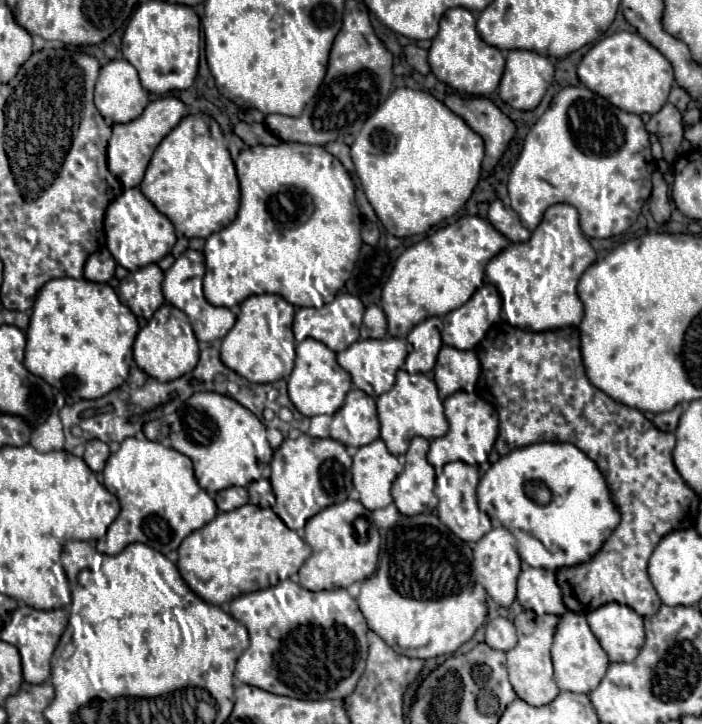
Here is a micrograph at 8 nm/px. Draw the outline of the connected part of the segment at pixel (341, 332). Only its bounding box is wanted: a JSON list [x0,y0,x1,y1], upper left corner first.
[292,294,364,352]

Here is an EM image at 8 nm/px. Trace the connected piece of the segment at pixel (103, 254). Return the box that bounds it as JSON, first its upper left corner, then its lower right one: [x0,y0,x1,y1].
[84,248,116,283]

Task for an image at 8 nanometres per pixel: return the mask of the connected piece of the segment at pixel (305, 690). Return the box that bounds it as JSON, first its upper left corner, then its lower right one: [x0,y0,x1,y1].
[230,580,368,700]

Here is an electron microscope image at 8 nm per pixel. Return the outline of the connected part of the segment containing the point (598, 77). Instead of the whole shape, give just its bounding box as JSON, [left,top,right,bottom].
[578,32,674,114]

